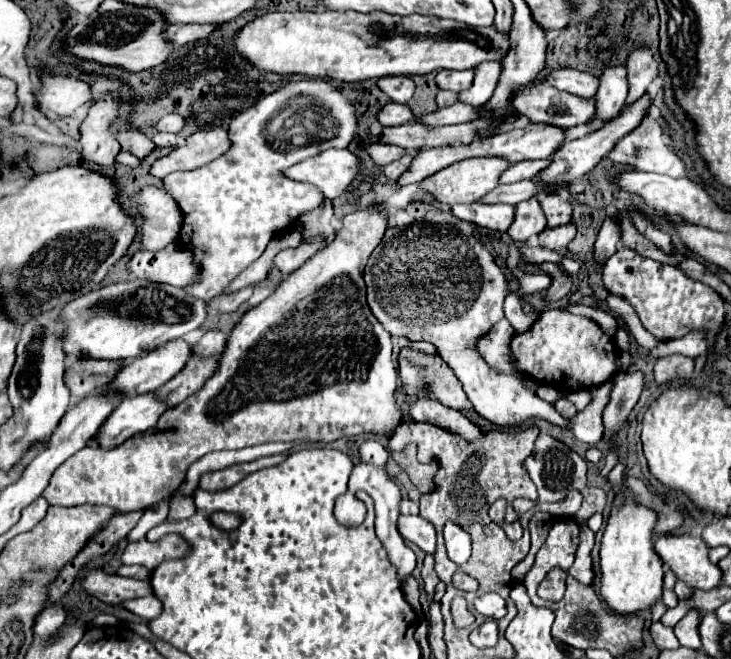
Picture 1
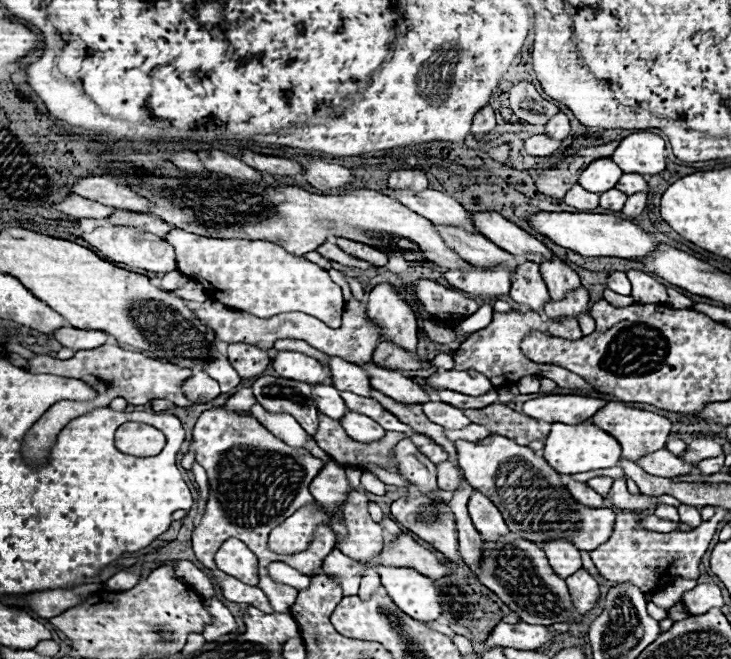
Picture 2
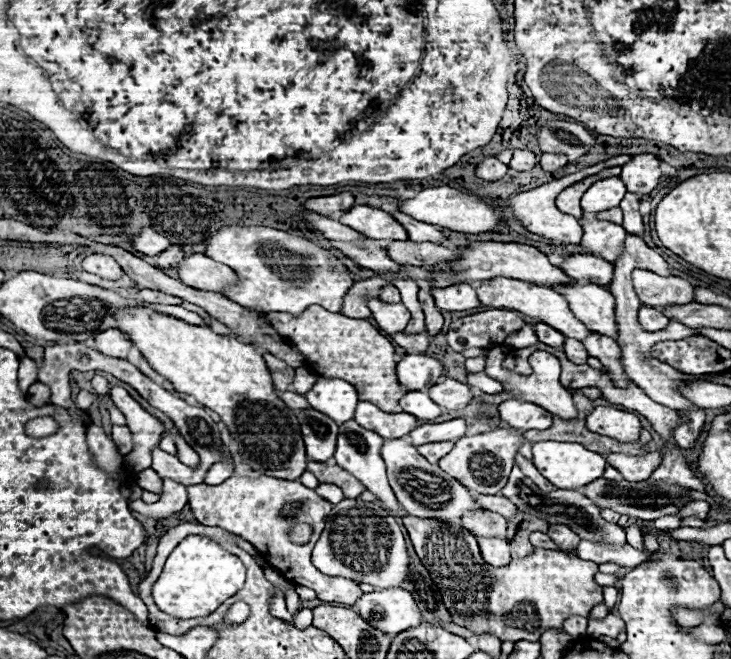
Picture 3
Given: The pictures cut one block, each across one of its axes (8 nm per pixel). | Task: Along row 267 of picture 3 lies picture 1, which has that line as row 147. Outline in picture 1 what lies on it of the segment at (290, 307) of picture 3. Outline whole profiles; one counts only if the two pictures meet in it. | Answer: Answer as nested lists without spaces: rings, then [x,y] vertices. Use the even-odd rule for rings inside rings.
[[[300,80],[268,94],[256,106],[236,116],[228,128],[230,148],[222,156],[198,170],[168,174],[164,178],[164,188],[176,200],[184,216],[180,228],[180,244],[192,254],[194,266],[198,270],[198,280],[186,286],[186,294],[198,300],[210,300],[212,296],[222,294],[242,270],[246,270],[262,256],[266,244],[274,236],[290,230],[300,214],[316,208],[324,196],[310,184],[290,182],[288,178],[282,178],[280,172],[282,168],[316,156],[326,148],[346,148],[354,136],[354,130],[354,106],[338,90],[334,90],[324,80]]]

